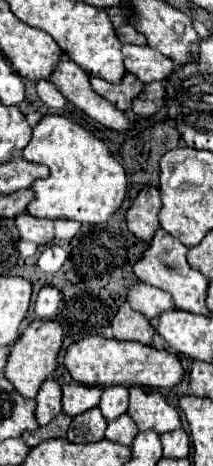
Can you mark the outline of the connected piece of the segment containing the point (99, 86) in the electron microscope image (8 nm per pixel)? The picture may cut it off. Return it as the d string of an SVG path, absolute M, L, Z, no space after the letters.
M127 74L121 84L109 84L101 78L91 78L91 86L99 96L107 98L111 104L115 104L119 110L125 112L125 110L131 110L133 100L139 96L143 88L143 82L137 80L137 76Z

